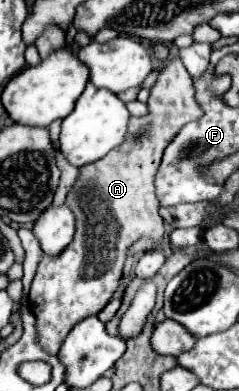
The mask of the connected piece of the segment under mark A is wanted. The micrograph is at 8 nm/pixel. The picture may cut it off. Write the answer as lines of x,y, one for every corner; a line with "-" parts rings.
170,58
160,70
160,78
148,98
148,114
130,118
128,134
116,150
108,152
100,162
80,168
80,176
66,196
66,206
76,218
74,240
60,258
42,258
28,296
36,316
38,342
48,354
60,350
62,340
76,322
96,316
112,300
122,278
126,250
144,236
152,240
164,236
164,221
158,214
154,194
154,176
164,148
184,124
198,120
200,112
202,108
194,100
188,70
180,58

